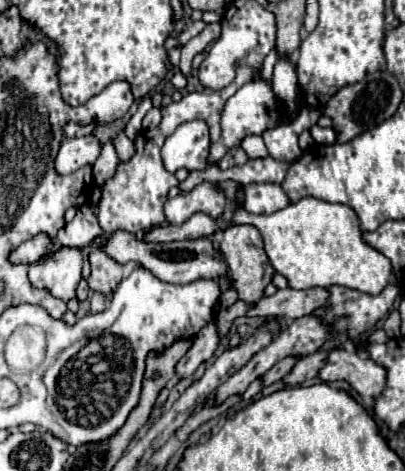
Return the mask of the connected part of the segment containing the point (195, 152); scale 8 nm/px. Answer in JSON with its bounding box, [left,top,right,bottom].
[162,120,210,173]

